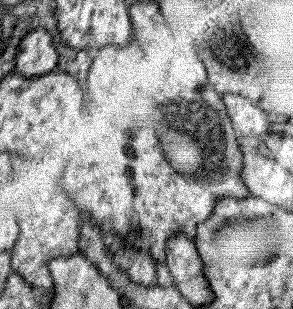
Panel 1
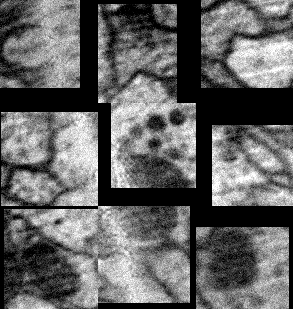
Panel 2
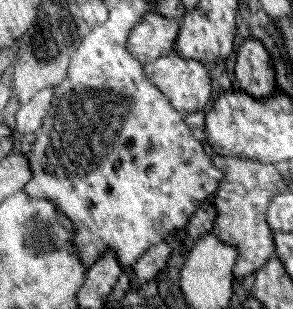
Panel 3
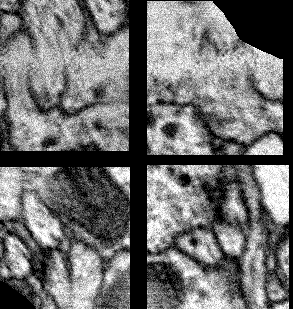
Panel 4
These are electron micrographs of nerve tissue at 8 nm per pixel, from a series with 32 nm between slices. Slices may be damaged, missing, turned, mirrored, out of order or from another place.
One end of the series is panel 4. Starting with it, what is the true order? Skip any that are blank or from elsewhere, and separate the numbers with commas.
4, 1, 2, 3

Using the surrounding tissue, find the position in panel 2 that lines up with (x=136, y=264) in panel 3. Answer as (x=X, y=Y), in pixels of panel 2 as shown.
(x=271, y=172)

